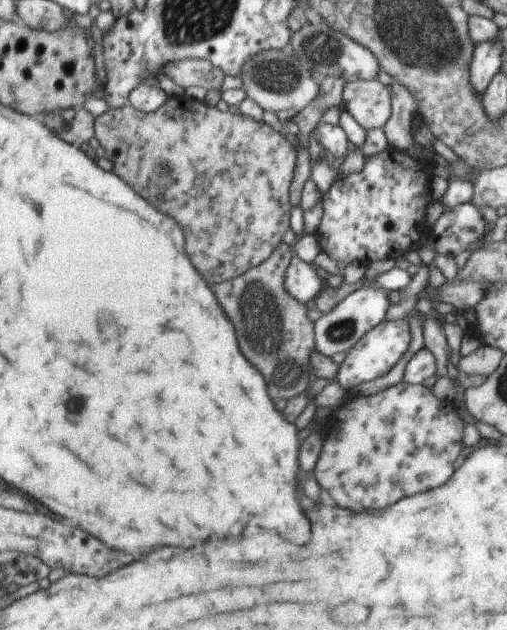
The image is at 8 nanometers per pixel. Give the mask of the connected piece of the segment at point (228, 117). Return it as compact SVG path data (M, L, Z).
M184 95L167 96L161 107L148 114L129 104L108 109L95 118L95 123L99 127L97 139L101 139L100 143L109 153L113 149L112 172L129 185L133 183L133 188L137 187L135 190L141 191L149 203L173 215L184 227L193 263L205 274L205 283L225 283L268 261L269 254L289 229L289 183L296 148L285 141L281 133L261 120L253 121L245 114L232 114L228 110L221 112Z

